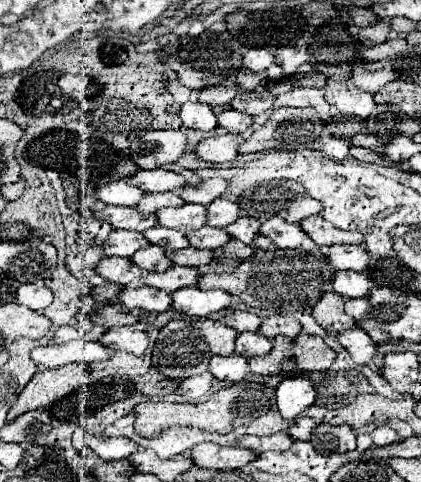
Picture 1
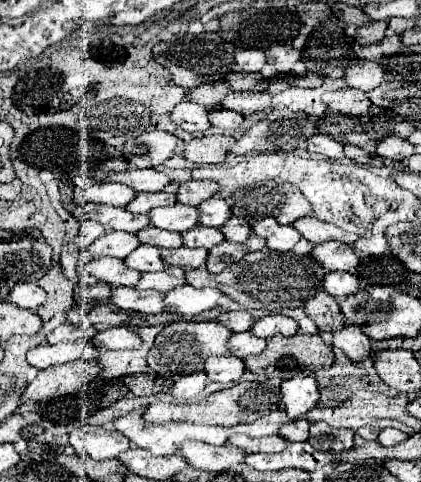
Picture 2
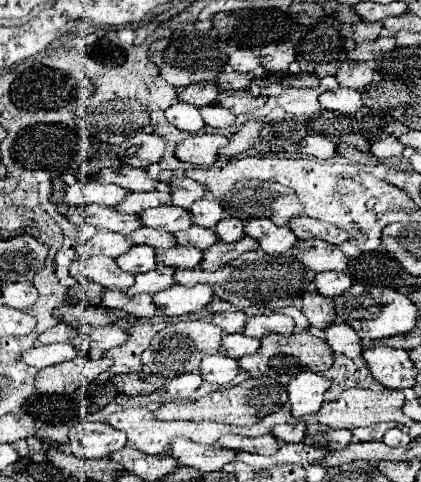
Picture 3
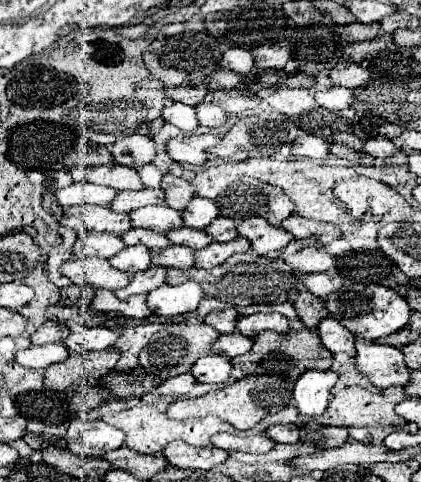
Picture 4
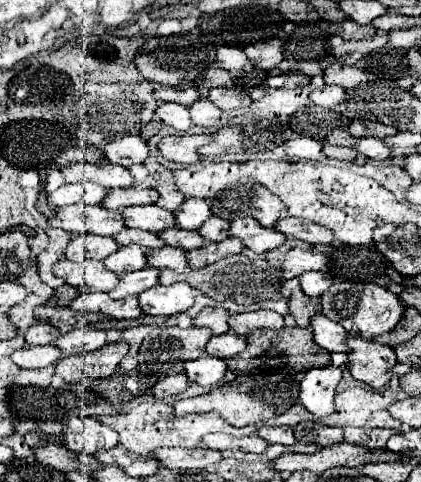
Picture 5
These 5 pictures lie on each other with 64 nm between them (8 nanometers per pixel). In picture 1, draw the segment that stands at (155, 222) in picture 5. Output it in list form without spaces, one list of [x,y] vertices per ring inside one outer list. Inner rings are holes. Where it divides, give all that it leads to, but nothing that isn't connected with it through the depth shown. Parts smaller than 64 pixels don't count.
[[[182,204],[178,208],[160,208],[160,212],[156,212],[156,220],[164,228],[174,228],[188,234],[206,224],[206,206]]]

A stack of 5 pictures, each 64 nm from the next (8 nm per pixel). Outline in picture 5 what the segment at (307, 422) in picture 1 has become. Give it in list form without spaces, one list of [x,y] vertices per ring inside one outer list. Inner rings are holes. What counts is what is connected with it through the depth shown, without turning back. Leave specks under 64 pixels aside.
[[[276,426],[276,428],[258,428],[256,430],[260,438],[264,438],[268,444],[294,444],[296,438],[292,434],[290,426]]]

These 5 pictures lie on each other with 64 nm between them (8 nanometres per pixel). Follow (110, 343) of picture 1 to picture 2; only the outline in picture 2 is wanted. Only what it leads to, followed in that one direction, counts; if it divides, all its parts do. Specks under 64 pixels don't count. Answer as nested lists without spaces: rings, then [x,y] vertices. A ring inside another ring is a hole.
[[[114,326],[114,328],[102,330],[90,342],[96,348],[104,348],[104,350],[140,348],[140,344],[142,344],[142,340],[136,336],[136,332],[132,328],[124,328],[124,326]]]

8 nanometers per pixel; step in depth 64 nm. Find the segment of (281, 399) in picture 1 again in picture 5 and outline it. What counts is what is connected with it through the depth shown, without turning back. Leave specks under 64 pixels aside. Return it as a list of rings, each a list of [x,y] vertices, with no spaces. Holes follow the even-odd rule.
[[[334,366],[312,368],[300,384],[302,406],[316,418],[324,418],[334,412],[334,392],[342,380],[342,370]]]

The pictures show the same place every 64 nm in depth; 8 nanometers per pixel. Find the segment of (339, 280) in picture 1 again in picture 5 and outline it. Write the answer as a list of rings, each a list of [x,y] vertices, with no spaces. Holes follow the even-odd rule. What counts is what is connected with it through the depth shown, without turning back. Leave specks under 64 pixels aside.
[[[306,272],[304,276],[298,276],[300,280],[300,288],[304,290],[306,296],[320,296],[330,284],[334,284],[334,278],[330,274],[324,272]]]

